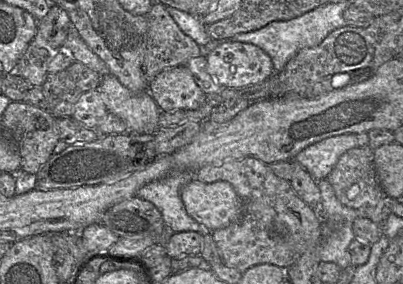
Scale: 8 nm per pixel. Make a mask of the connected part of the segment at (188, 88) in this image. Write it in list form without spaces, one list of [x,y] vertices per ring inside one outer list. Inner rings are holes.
[[[185,65],[161,72],[148,84],[148,91],[162,112],[194,110],[206,99]]]

